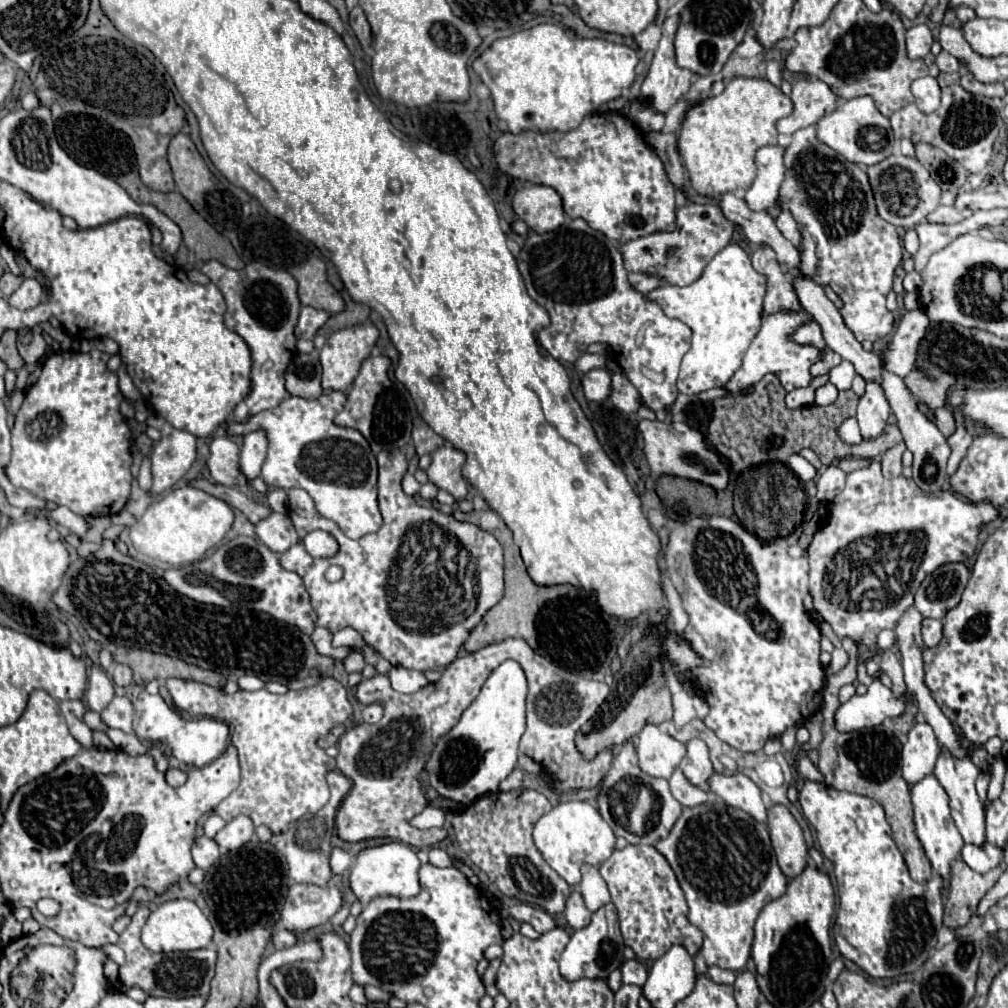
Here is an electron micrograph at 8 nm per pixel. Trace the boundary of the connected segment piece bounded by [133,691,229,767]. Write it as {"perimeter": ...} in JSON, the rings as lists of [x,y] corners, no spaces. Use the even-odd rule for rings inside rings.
{"perimeter":[[[141,691],[135,699],[135,719],[133,719],[133,729],[137,737],[149,741],[149,743],[159,743],[171,751],[173,757],[179,761],[193,765],[193,767],[205,767],[207,763],[215,761],[229,745],[229,729],[225,723],[215,721],[211,717],[203,717],[197,721],[187,721],[183,719],[175,709],[167,707],[161,695],[149,695],[147,691]]]}

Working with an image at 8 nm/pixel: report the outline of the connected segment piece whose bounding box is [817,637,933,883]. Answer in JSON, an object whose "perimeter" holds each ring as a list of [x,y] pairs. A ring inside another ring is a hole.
{"perimeter":[[[849,637],[843,639],[843,649],[849,655],[847,665],[839,671],[827,677],[825,683],[825,693],[823,693],[823,707],[821,713],[825,717],[823,723],[823,743],[819,747],[819,771],[825,777],[825,785],[841,789],[841,791],[851,791],[857,795],[865,795],[875,799],[877,803],[881,803],[881,807],[885,809],[887,821],[891,825],[893,831],[893,841],[899,847],[899,851],[905,857],[905,863],[909,867],[911,879],[915,879],[917,883],[925,883],[931,879],[931,865],[929,859],[925,857],[925,851],[915,835],[915,825],[913,825],[913,805],[911,805],[911,797],[909,797],[909,785],[905,783],[905,779],[901,777],[901,741],[893,735],[891,729],[879,725],[873,729],[863,729],[863,731],[853,731],[849,733],[839,733],[833,727],[833,715],[837,711],[837,707],[841,705],[837,699],[837,693],[843,685],[847,683],[855,683],[857,679],[857,643],[849,641]]]}

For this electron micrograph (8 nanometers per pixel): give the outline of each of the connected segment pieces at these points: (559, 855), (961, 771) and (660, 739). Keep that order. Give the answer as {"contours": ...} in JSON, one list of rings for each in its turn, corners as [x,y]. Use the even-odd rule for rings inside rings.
{"contours":[[[[542,765],[541,773],[523,771],[523,785],[519,787],[519,789],[533,789],[533,791],[545,795],[547,801],[551,803],[551,811],[547,815],[543,815],[535,823],[533,839],[535,839],[537,849],[543,853],[545,861],[569,885],[577,885],[581,881],[581,865],[587,863],[587,865],[599,867],[605,859],[611,857],[617,837],[615,837],[613,829],[607,825],[607,821],[599,815],[599,811],[595,807],[591,807],[587,801],[565,801],[565,803],[559,803],[552,790],[553,785],[541,778],[544,777],[543,773],[547,773],[547,771]]],[[[943,753],[943,755],[939,755],[939,761],[935,765],[935,777],[941,783],[941,787],[945,789],[945,793],[949,795],[951,817],[953,817],[963,841],[981,845],[985,841],[985,813],[983,813],[983,805],[975,793],[975,779],[979,777],[979,769],[969,761],[969,757],[953,759],[949,753]]],[[[647,725],[637,739],[637,757],[643,773],[669,779],[673,769],[685,757],[685,745],[673,739],[657,725]]]]}

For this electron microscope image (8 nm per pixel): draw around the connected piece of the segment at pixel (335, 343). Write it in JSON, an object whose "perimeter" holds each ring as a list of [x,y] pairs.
{"perimeter":[[[365,323],[365,325],[357,325],[351,329],[341,329],[341,331],[331,333],[319,355],[321,365],[323,365],[323,389],[349,391],[361,369],[361,363],[371,355],[371,349],[377,343],[377,339],[379,339],[379,331],[373,323]]]}

